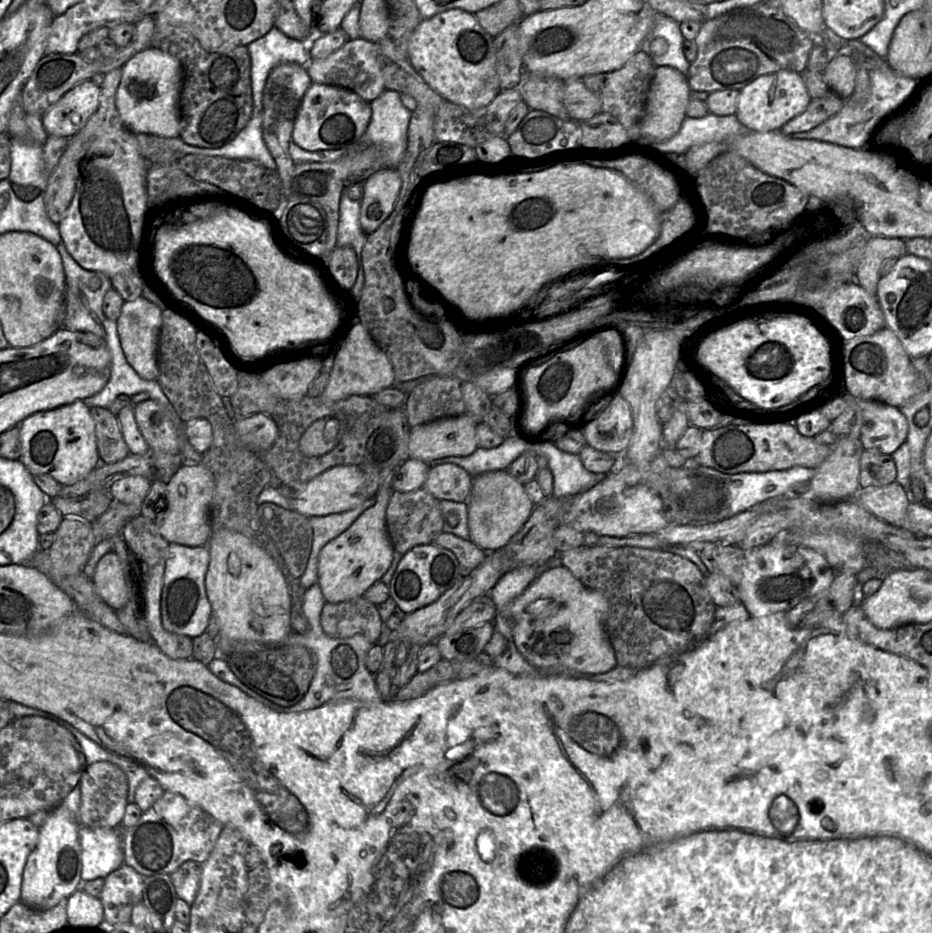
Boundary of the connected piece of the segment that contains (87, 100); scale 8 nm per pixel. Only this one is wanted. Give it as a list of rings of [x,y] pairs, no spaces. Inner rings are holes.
[[[91,78],[66,92],[42,115],[48,136],[73,137],[97,110],[100,90],[100,84]]]

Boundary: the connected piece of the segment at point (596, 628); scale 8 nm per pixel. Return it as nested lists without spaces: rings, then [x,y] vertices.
[[[552,567],[509,605],[513,641],[522,656],[540,670],[568,675],[593,675],[617,666],[605,631],[609,603],[604,593],[586,587],[564,567]]]

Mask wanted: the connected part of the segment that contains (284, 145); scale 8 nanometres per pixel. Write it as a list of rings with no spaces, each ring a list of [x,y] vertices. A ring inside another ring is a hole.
[[[283,62],[275,66],[267,80],[263,92],[263,138],[264,142],[276,162],[277,171],[281,176],[283,199],[288,198],[288,190],[294,171],[294,161],[289,153],[289,144],[292,140],[292,131],[295,118],[306,91],[313,83],[307,66],[294,62]]]

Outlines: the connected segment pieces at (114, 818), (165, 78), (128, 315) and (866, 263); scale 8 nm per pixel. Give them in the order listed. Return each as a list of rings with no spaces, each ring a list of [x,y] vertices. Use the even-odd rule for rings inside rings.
[[[101,761],[88,765],[80,781],[80,808],[78,822],[80,826],[118,828],[122,825],[128,801],[128,779],[117,765]]]
[[[146,47],[122,66],[116,93],[116,107],[124,125],[134,133],[178,137],[181,131],[180,92],[183,82],[181,63],[168,53]]]
[[[141,296],[132,301],[125,301],[121,314],[116,320],[125,357],[137,374],[146,380],[158,381],[158,342],[162,326],[162,312],[156,304]]]
[[[872,237],[856,268],[856,283],[877,298],[877,286],[883,262],[890,258],[899,258],[906,253],[905,242],[901,238]]]

